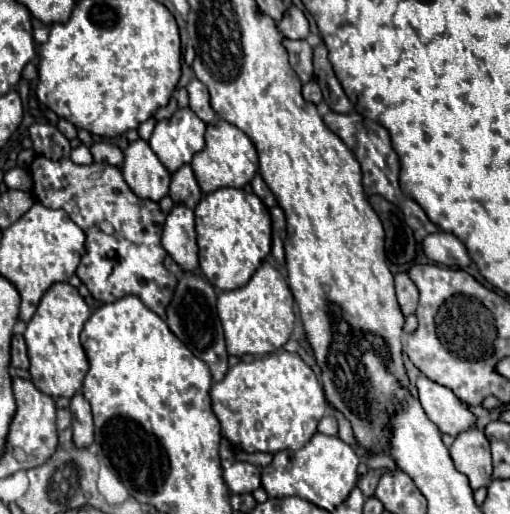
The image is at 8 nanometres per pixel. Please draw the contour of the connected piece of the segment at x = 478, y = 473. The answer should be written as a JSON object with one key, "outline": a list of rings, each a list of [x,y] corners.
{"outline":[[[470,427],[464,433],[460,433],[450,447],[450,457],[456,469],[468,477],[472,489],[486,487],[490,483],[492,479],[490,445],[480,429]]]}

